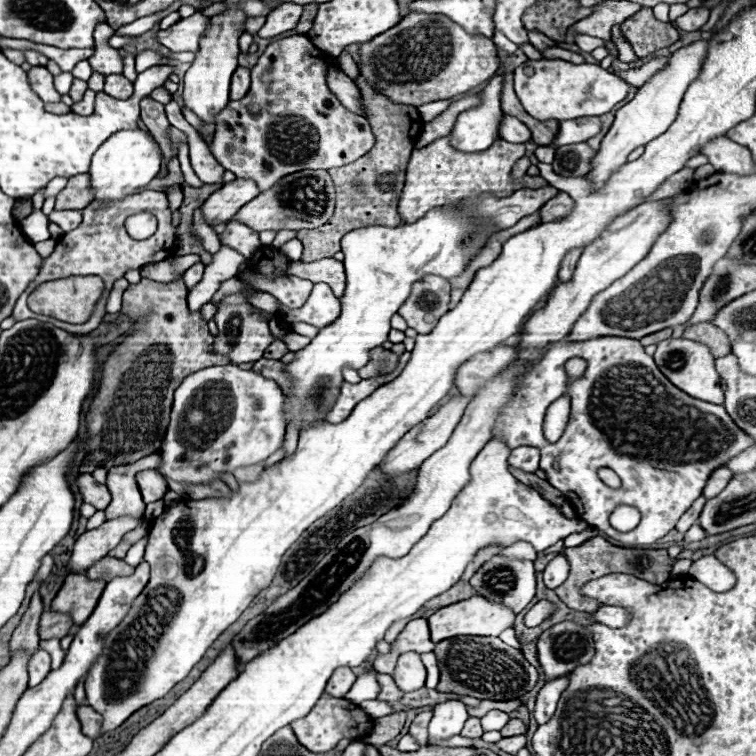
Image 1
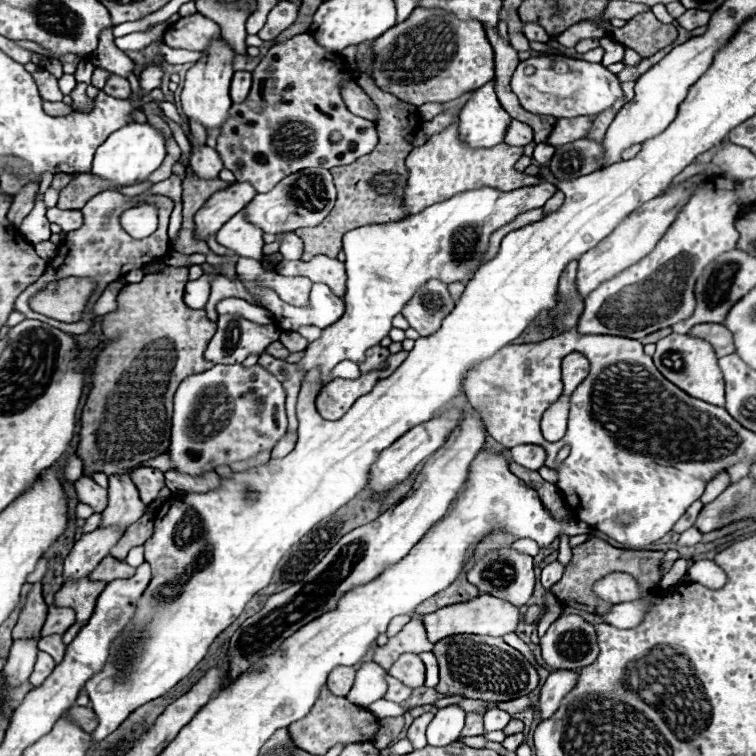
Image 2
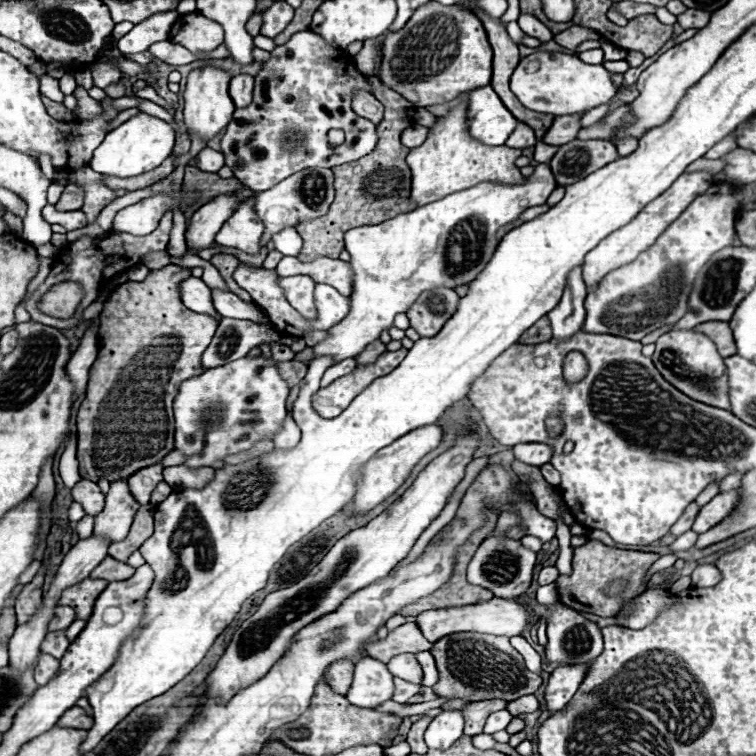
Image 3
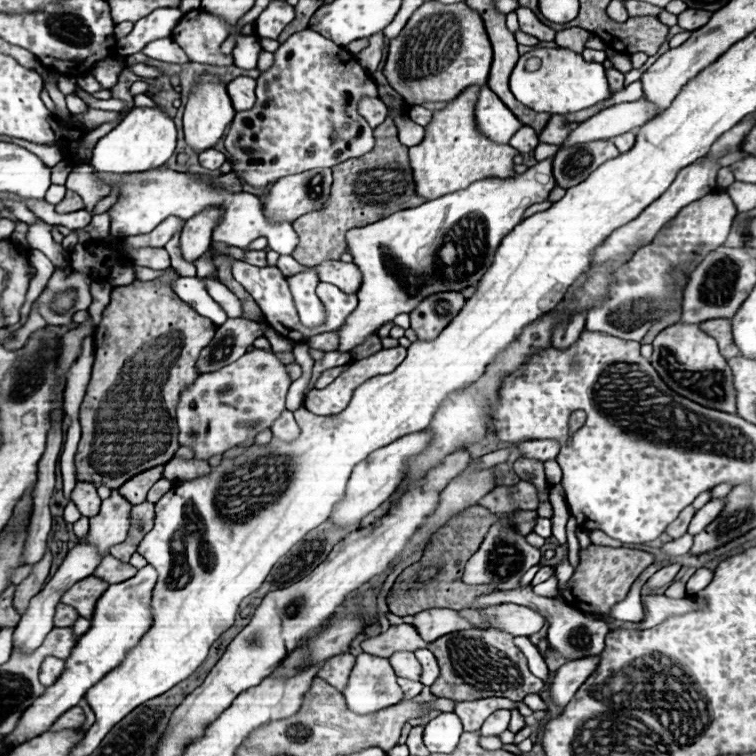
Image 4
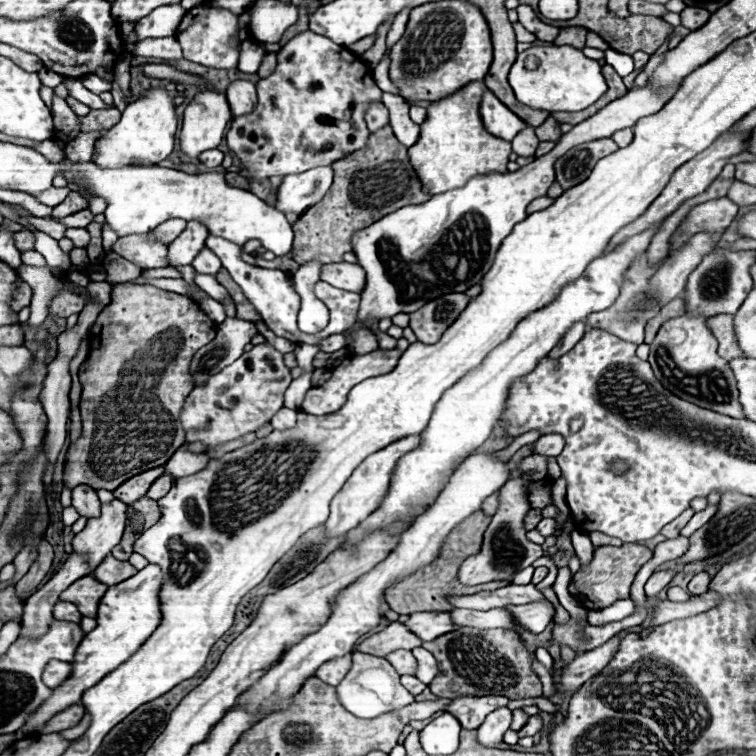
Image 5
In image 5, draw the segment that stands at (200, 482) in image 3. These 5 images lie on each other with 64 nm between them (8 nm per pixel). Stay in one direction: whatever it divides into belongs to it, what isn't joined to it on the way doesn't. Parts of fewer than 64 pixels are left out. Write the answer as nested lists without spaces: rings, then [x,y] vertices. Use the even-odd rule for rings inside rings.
[[[188,442],[174,452],[170,462],[166,462],[166,474],[168,476],[192,476],[200,470],[204,470],[208,464],[208,454],[192,454],[188,450]]]

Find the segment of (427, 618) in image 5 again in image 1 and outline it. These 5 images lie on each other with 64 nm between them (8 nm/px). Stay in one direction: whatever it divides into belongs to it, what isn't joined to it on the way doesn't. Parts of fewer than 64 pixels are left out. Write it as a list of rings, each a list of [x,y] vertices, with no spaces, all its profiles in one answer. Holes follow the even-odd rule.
[[[472,596],[468,600],[450,604],[428,616],[428,628],[432,642],[442,642],[446,638],[454,636],[500,636],[506,628],[512,628],[516,620],[516,614],[498,602],[490,602],[488,598]]]

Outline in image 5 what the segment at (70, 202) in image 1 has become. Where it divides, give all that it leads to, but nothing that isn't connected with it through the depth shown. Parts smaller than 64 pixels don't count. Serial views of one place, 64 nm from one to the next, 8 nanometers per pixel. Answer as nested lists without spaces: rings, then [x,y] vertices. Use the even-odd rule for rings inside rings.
[[[70,192],[68,198],[62,204],[54,206],[52,218],[54,220],[62,220],[62,218],[66,218],[70,214],[76,214],[76,212],[84,210],[84,208],[88,208],[88,200],[82,194],[78,194],[78,192]]]

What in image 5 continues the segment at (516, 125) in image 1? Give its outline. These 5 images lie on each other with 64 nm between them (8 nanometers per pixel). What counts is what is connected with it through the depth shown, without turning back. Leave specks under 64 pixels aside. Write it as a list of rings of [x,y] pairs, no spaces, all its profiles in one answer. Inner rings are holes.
[[[528,126],[524,128],[514,140],[512,140],[512,150],[518,154],[518,156],[524,156],[524,158],[530,158],[536,154],[536,148],[538,148],[538,138],[534,134],[534,128]]]

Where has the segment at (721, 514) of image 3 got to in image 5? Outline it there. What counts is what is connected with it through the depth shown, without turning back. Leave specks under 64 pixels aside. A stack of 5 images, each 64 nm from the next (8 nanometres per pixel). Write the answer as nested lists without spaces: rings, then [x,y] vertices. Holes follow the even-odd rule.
[[[708,506],[706,510],[702,510],[702,512],[694,514],[694,518],[684,526],[684,530],[682,530],[682,534],[680,534],[680,536],[686,536],[686,538],[688,538],[688,536],[692,536],[698,528],[702,528],[702,526],[704,526],[712,516],[714,516],[714,512],[716,512],[716,510],[718,510],[716,506]]]

